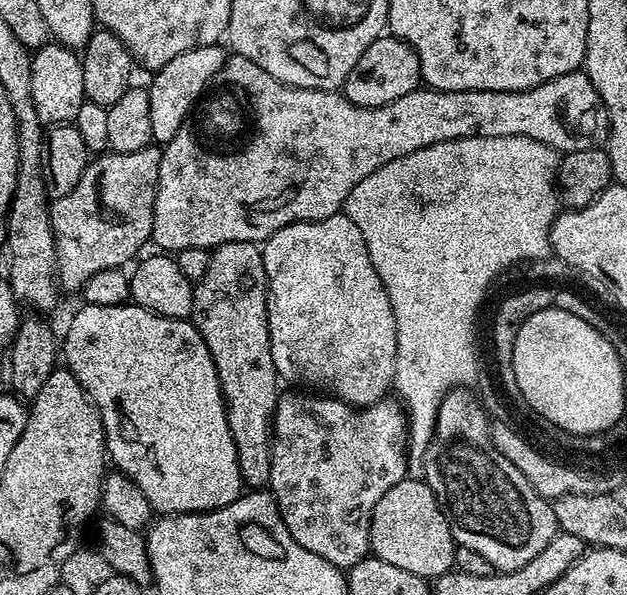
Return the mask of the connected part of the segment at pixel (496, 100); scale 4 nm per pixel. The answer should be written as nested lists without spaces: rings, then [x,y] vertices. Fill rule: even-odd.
[[[228,55],[223,64],[221,80],[227,84],[236,84],[239,88],[247,88],[247,96],[251,99],[251,108],[255,111],[255,137],[244,146],[240,152],[227,152],[222,156],[219,152],[203,152],[201,145],[195,141],[195,136],[190,130],[178,132],[163,148],[161,154],[161,174],[159,184],[155,188],[155,209],[153,210],[153,230],[151,240],[156,244],[156,249],[167,254],[178,254],[181,250],[190,248],[206,248],[214,250],[225,242],[262,242],[270,238],[277,230],[281,230],[290,224],[300,224],[306,220],[324,220],[336,215],[342,209],[343,204],[349,198],[353,186],[365,182],[373,170],[385,166],[385,162],[393,162],[393,158],[401,158],[405,154],[413,154],[413,150],[421,150],[425,146],[433,146],[437,142],[449,142],[461,138],[509,138],[510,136],[524,136],[533,138],[545,146],[555,149],[556,153],[566,154],[577,150],[589,150],[600,147],[606,141],[609,125],[607,123],[607,107],[592,86],[591,79],[586,71],[570,72],[561,78],[553,78],[536,88],[530,88],[524,92],[494,92],[493,90],[457,90],[456,92],[437,92],[434,88],[420,86],[415,91],[405,94],[405,98],[397,98],[397,102],[389,102],[385,106],[376,108],[362,108],[353,102],[349,102],[342,91],[317,90],[316,88],[294,88],[277,78],[273,74],[265,74],[257,62],[249,62],[244,56]]]

